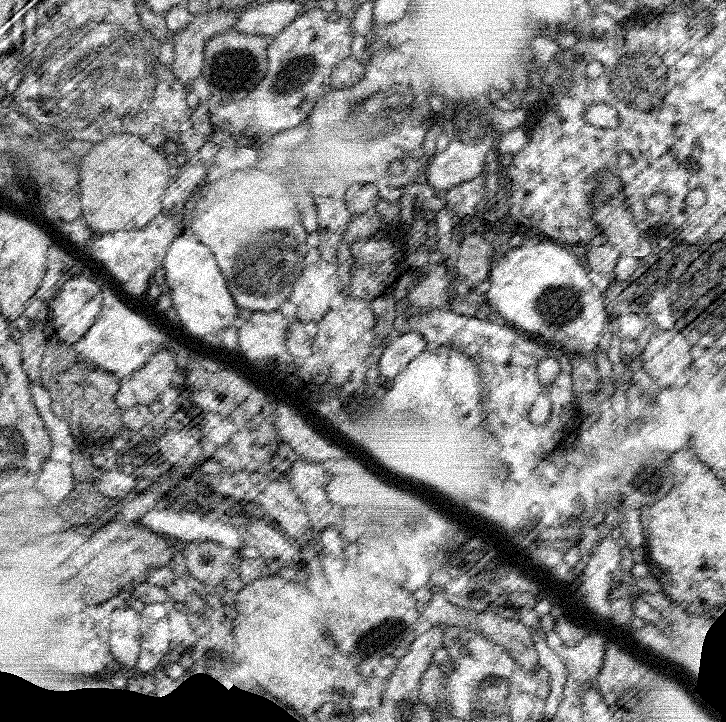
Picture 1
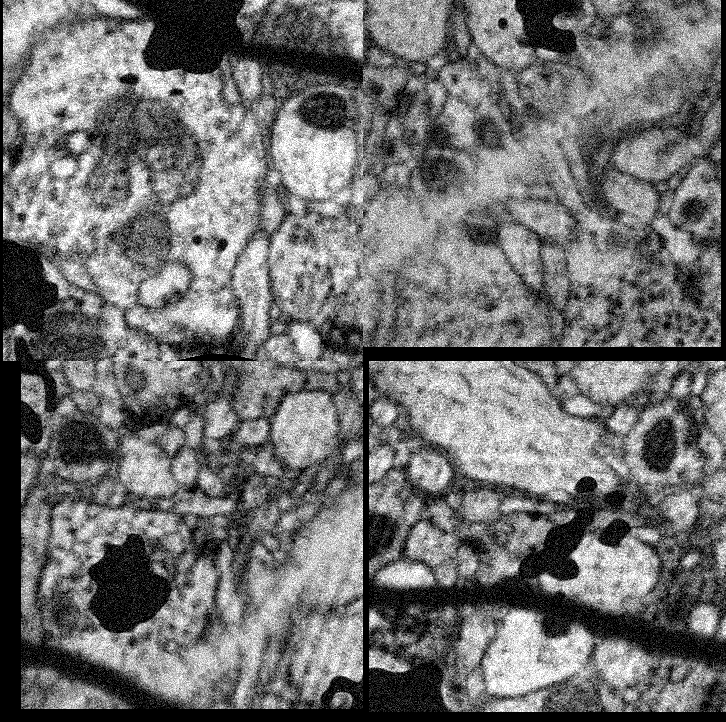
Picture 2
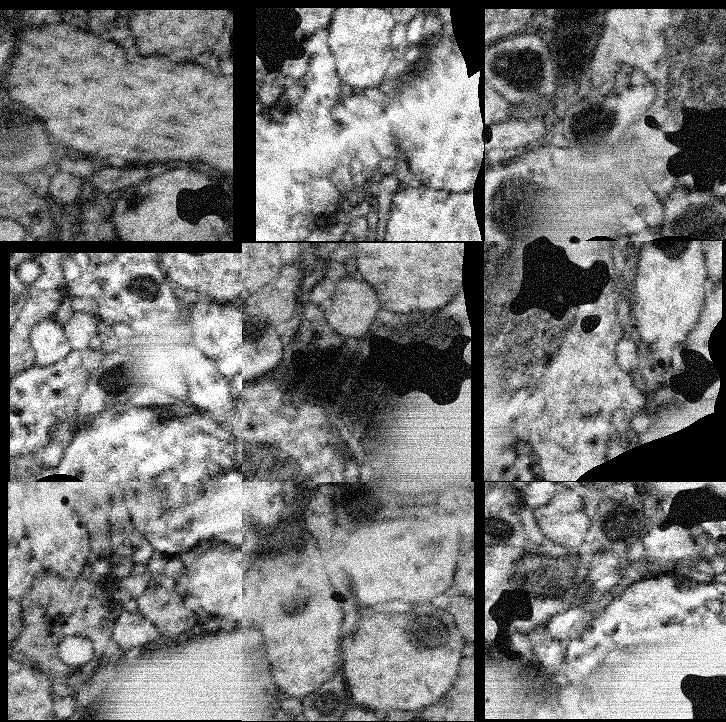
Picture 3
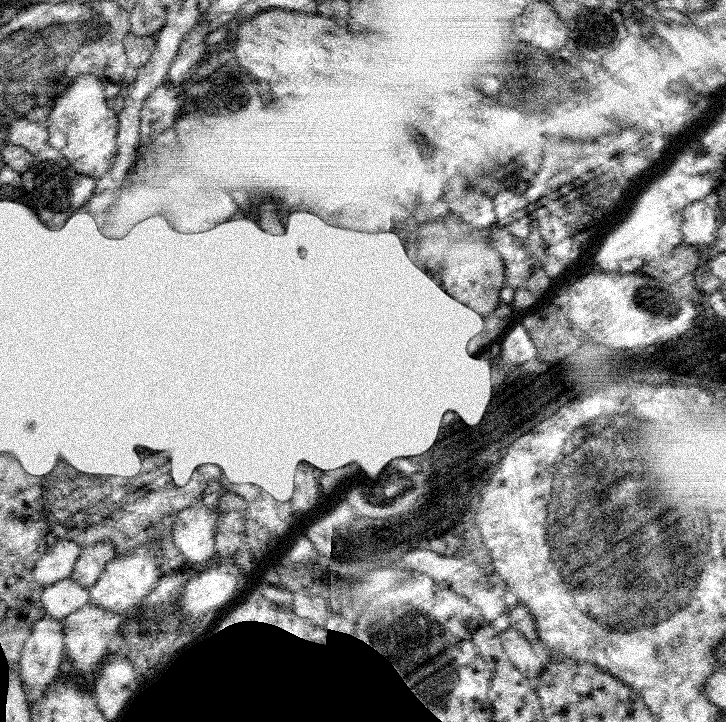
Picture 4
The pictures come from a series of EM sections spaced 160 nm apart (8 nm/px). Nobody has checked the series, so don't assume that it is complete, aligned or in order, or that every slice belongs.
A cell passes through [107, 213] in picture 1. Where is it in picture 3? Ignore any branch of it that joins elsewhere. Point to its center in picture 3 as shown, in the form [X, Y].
[301, 635]

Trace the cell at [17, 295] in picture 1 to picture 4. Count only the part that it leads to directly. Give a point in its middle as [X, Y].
[82, 128]

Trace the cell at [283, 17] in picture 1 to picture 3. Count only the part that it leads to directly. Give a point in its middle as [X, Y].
[514, 134]

